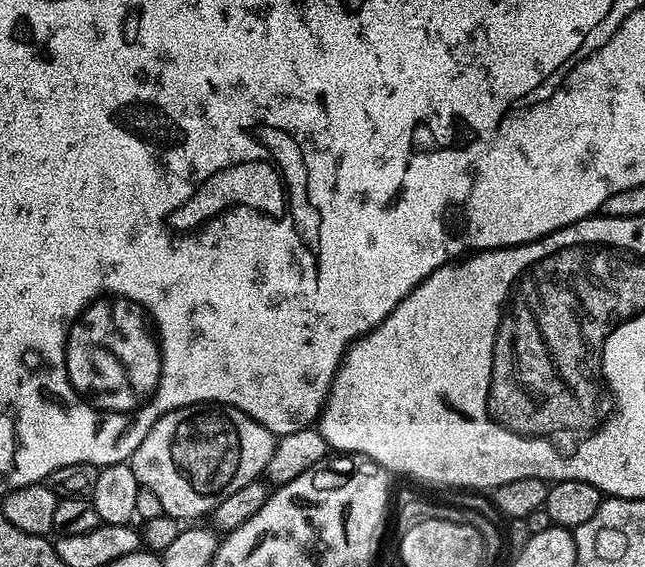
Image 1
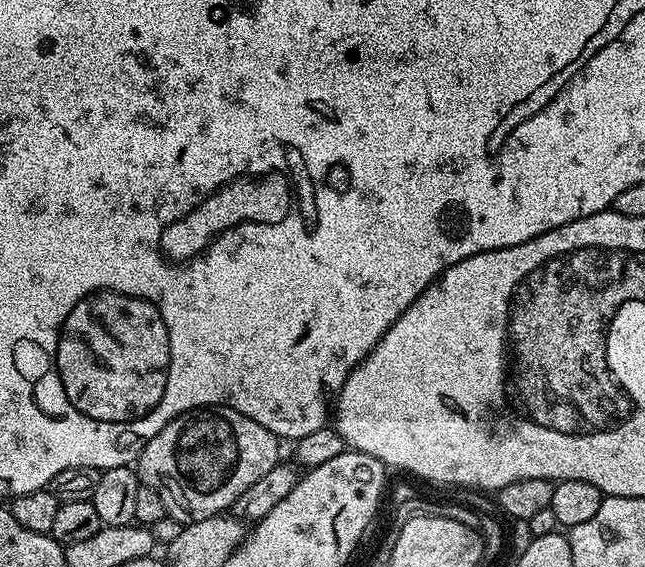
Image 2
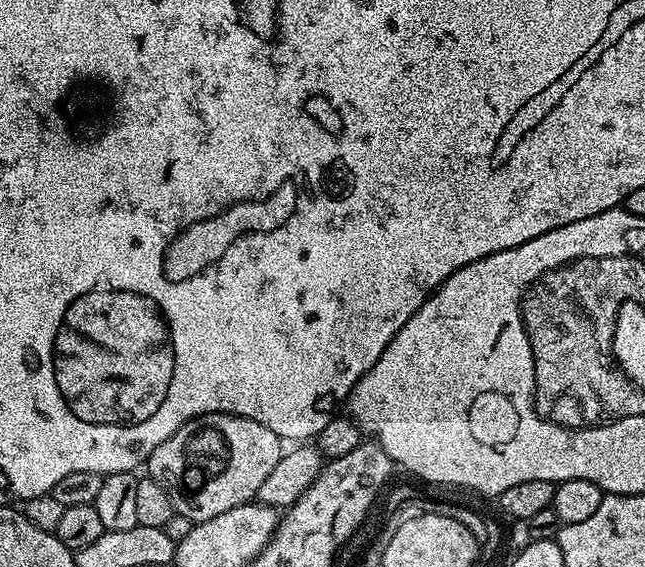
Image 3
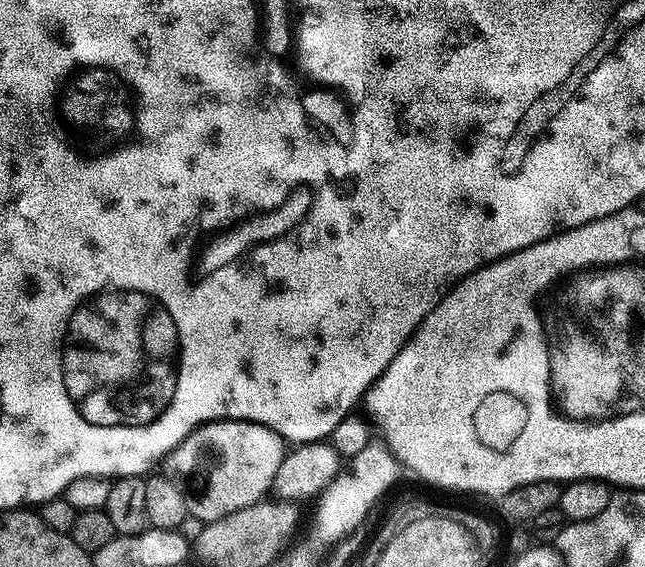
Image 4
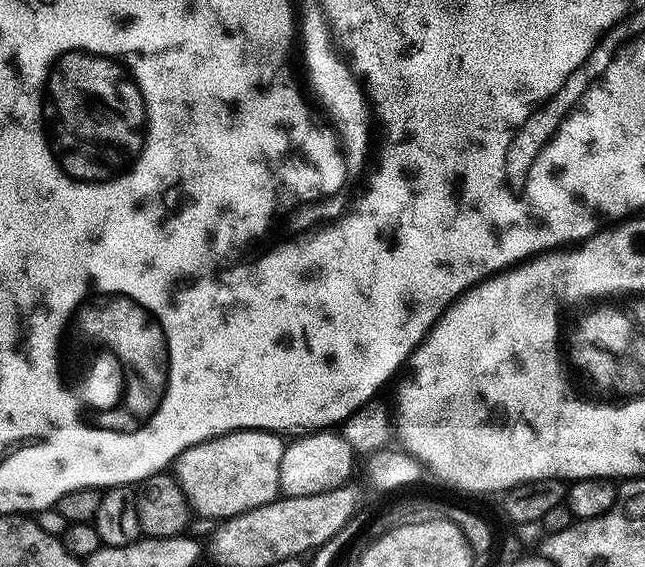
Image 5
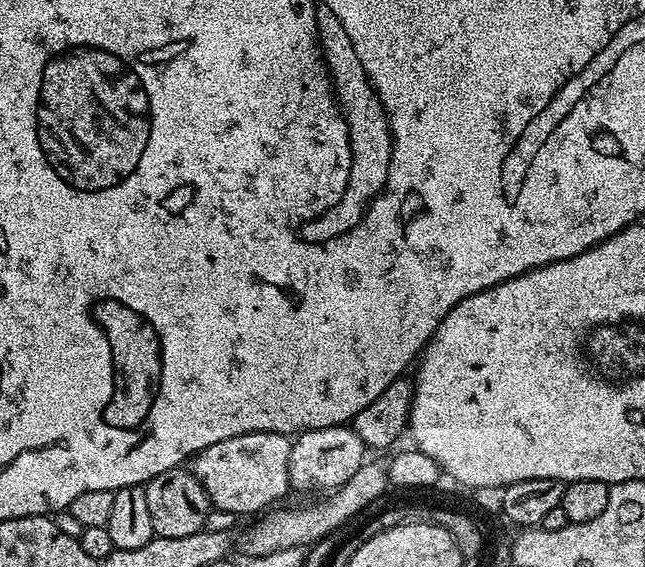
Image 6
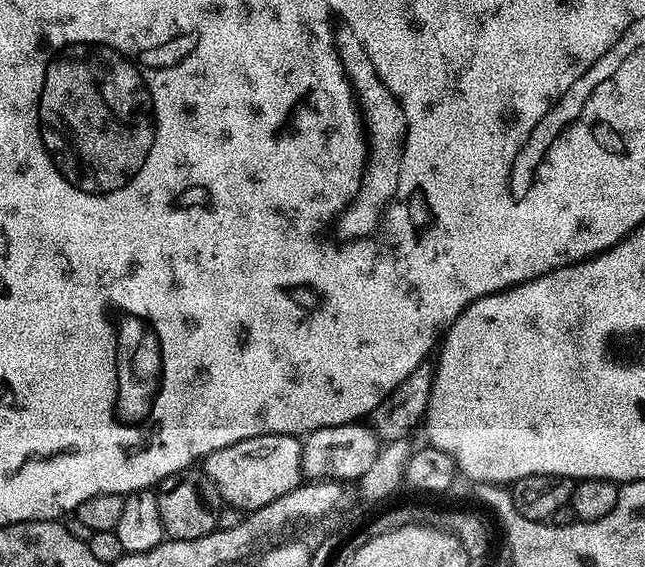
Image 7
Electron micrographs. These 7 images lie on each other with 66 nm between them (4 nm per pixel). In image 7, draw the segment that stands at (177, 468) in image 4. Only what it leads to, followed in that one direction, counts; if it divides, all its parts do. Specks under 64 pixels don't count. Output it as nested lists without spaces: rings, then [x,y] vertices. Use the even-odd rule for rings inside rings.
[[[266,434],[265,436],[246,438],[242,442],[234,442],[234,446],[222,446],[222,450],[214,450],[204,457],[202,472],[210,481],[211,487],[218,490],[221,501],[227,507],[240,508],[247,514],[266,506],[266,502],[274,502],[274,498],[282,498],[282,494],[290,494],[290,490],[294,490],[300,485],[304,476],[302,470],[303,449],[303,443],[294,436]]]

